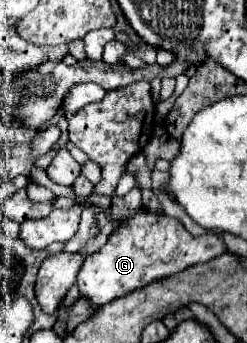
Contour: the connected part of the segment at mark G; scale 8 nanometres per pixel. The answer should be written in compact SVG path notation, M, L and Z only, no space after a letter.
M140 208L128 222L120 222L120 230L116 230L92 258L84 260L76 282L82 296L90 298L94 306L102 306L154 280L172 276L192 264L208 262L224 252L226 242L222 236L192 236L180 220Z

